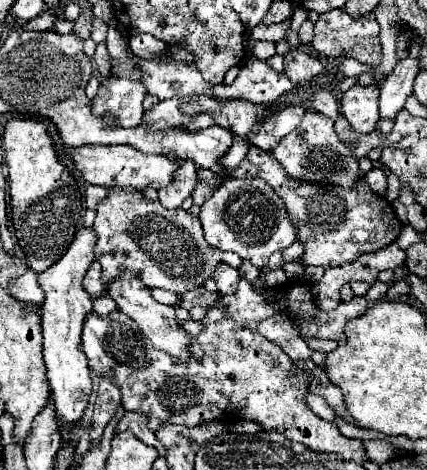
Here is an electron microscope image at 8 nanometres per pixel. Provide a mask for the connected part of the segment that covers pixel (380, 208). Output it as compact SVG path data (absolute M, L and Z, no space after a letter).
M251 146L239 170L235 170L235 174L231 176L259 176L283 198L287 214L299 230L299 240L305 244L303 260L311 266L343 266L345 262L353 262L363 254L377 252L393 244L401 232L401 222L397 220L393 206L383 196L371 192L363 178L357 182L355 190L331 190L329 186L295 182L293 178L287 178L287 174L283 174L279 162L275 162L263 150L257 152L255 146Z

